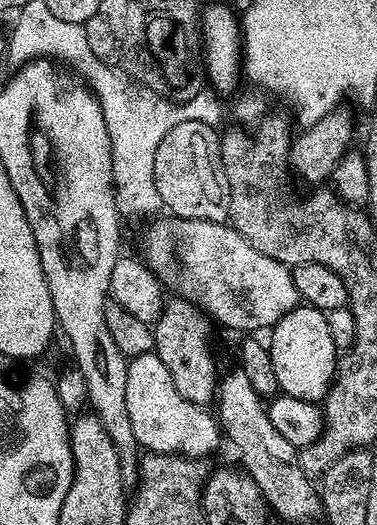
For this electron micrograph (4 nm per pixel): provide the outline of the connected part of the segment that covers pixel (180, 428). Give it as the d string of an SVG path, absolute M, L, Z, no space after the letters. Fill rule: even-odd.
M154 351L128 362L126 415L130 415L137 446L149 453L180 453L184 457L208 459L222 442L217 418L205 406L195 405L182 397L178 387L174 387L174 379L170 379L170 371L166 371L162 359L158 359Z

